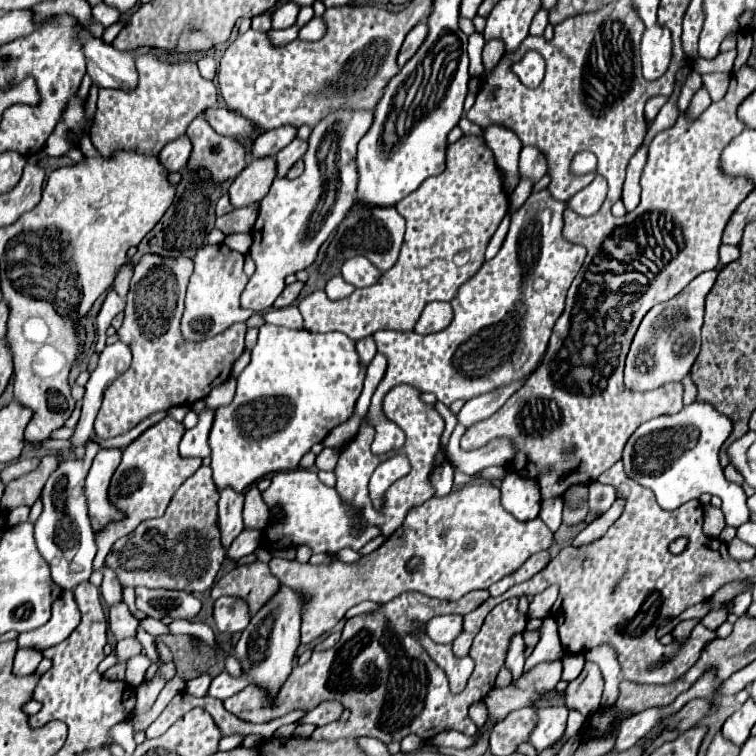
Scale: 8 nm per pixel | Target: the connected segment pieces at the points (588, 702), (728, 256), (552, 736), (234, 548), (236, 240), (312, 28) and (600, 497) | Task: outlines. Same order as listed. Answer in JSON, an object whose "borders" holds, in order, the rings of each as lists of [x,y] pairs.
{"borders":[[[[587,661],[583,673],[575,681],[571,681],[565,689],[565,707],[575,709],[585,717],[591,717],[599,709],[601,693],[603,693],[603,675],[595,663]]],[[[721,245],[719,255],[721,255],[721,265],[733,263],[735,259],[739,259],[739,247],[733,247],[733,245]]],[[[547,707],[539,709],[539,723],[531,733],[531,745],[537,751],[549,749],[553,743],[561,741],[565,735],[565,725],[567,725],[567,709],[565,707]]],[[[245,527],[245,529],[241,531],[241,535],[239,535],[239,537],[231,543],[231,547],[227,549],[227,557],[231,557],[231,559],[241,559],[241,557],[253,553],[253,551],[259,547],[261,537],[263,537],[261,531],[257,531],[257,529],[247,529],[247,527]]],[[[249,233],[227,235],[225,237],[225,245],[231,247],[231,249],[235,249],[235,251],[239,251],[239,253],[243,253],[243,255],[247,255],[249,249],[251,249],[251,235]]],[[[313,17],[301,31],[299,31],[299,39],[305,39],[305,41],[317,41],[325,35],[327,31],[327,25],[323,21],[323,17]]],[[[599,481],[589,485],[589,511],[605,513],[615,499],[617,499],[617,491],[611,485],[603,485]]]]}

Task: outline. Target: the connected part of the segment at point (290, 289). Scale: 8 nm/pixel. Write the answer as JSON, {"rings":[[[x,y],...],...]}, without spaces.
{"rings":[[[297,281],[297,283],[293,283],[293,285],[287,285],[285,291],[279,295],[279,299],[273,303],[273,307],[275,307],[275,309],[281,309],[281,307],[291,305],[291,303],[299,297],[301,289],[303,289],[303,283],[301,283],[301,281]]]}

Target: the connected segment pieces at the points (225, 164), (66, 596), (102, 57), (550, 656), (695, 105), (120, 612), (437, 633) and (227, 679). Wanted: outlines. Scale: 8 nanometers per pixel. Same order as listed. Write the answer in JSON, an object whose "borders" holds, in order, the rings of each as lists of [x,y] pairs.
{"borders":[[[[203,117],[193,119],[187,127],[187,137],[193,143],[193,151],[187,161],[189,173],[199,173],[203,169],[209,173],[209,181],[213,185],[221,185],[235,179],[247,167],[245,147],[233,137],[217,135]]],[[[63,591],[55,601],[51,619],[43,627],[37,627],[35,631],[19,633],[17,637],[19,647],[33,647],[39,651],[53,647],[73,633],[73,629],[79,625],[79,619],[81,615],[79,615],[79,607],[75,605],[73,591]]],[[[81,31],[79,39],[83,41],[83,51],[87,57],[87,73],[95,85],[121,91],[133,91],[137,87],[133,53],[115,51],[101,39],[91,37],[87,31]]],[[[545,617],[543,627],[541,627],[541,639],[537,643],[537,647],[533,649],[533,653],[527,657],[525,661],[525,671],[535,667],[537,663],[543,661],[555,661],[563,657],[563,647],[560,642],[559,633],[557,633],[557,623],[553,617]]],[[[703,85],[703,87],[695,93],[695,97],[693,97],[687,113],[689,113],[691,119],[695,119],[695,117],[699,117],[709,105],[711,105],[711,97],[709,97],[709,91],[705,89],[705,85]]],[[[125,601],[115,603],[115,607],[109,607],[109,629],[113,631],[113,635],[117,639],[135,635],[137,625],[139,625],[139,619],[133,617],[133,613],[129,611]]],[[[441,615],[427,623],[427,635],[437,643],[453,643],[453,639],[463,630],[463,616]]],[[[223,671],[221,675],[217,675],[213,681],[211,681],[211,687],[209,687],[209,695],[215,697],[215,699],[227,699],[231,695],[237,695],[239,691],[243,691],[243,687],[247,687],[249,681],[245,677],[231,677],[227,671]]]]}

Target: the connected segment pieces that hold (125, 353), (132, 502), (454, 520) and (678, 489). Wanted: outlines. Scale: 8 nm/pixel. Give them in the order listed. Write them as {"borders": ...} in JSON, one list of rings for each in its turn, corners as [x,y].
{"borders":[[[[115,341],[113,345],[105,347],[99,355],[99,363],[95,371],[91,373],[91,379],[85,385],[85,397],[83,397],[83,411],[81,419],[75,427],[75,435],[71,439],[73,445],[85,445],[87,439],[93,433],[93,421],[97,417],[97,411],[103,401],[105,389],[131,365],[131,351],[125,343]]],[[[167,415],[163,421],[149,427],[141,437],[137,437],[123,451],[121,465],[117,467],[117,471],[111,479],[109,497],[111,497],[111,503],[115,507],[119,507],[121,511],[125,511],[127,517],[123,521],[111,523],[111,527],[107,527],[95,535],[95,541],[97,541],[97,555],[93,561],[95,571],[103,567],[105,557],[117,539],[121,539],[123,535],[129,535],[141,521],[151,519],[151,517],[161,517],[165,513],[171,497],[175,495],[175,491],[201,467],[199,457],[181,457],[179,455],[177,447],[179,447],[183,433],[185,433],[183,423],[179,423]]],[[[467,483],[445,497],[431,497],[427,503],[421,503],[419,507],[411,507],[411,511],[407,511],[405,515],[403,525],[391,537],[387,537],[387,541],[379,549],[371,551],[369,555],[353,563],[343,563],[335,555],[331,555],[333,557],[331,563],[323,563],[323,565],[273,557],[269,561],[269,569],[287,587],[301,589],[301,593],[305,591],[305,595],[307,593],[311,595],[311,599],[303,609],[303,625],[301,625],[301,643],[307,645],[319,639],[321,635],[325,635],[327,631],[331,631],[343,619],[347,609],[351,609],[361,601],[387,603],[405,591],[419,591],[427,597],[457,601],[469,591],[489,589],[505,575],[517,571],[533,553],[541,549],[549,549],[551,545],[553,545],[553,533],[539,517],[525,523],[517,521],[509,511],[503,511],[499,503],[497,487],[493,487],[491,483]]],[[[695,401],[675,415],[661,415],[643,423],[625,445],[625,471],[633,481],[649,487],[655,493],[657,503],[667,511],[673,511],[691,499],[699,499],[701,493],[721,497],[726,524],[737,528],[749,521],[747,495],[741,485],[725,479],[719,463],[719,449],[731,429],[733,425],[727,415],[715,411],[711,403]]]]}

